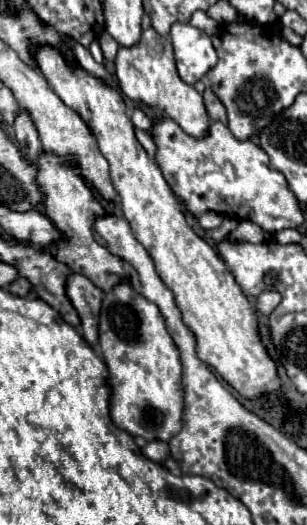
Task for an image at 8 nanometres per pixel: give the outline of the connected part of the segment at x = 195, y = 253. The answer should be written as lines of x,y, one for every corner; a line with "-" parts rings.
32,45
30,53
52,91
74,109
94,133
100,151
110,163
110,177
116,195
120,197
124,219
130,223
134,237
154,259
160,279
172,291
184,325
196,337
198,359
212,365
242,397
254,399
268,393
278,401
282,383
276,373
276,363
260,343
256,311
244,297
232,273
228,273
228,267
218,253
186,223
180,201
172,193
162,171
156,161
148,159
144,147
138,143
122,95
102,79
92,77
78,63
70,63
50,45

